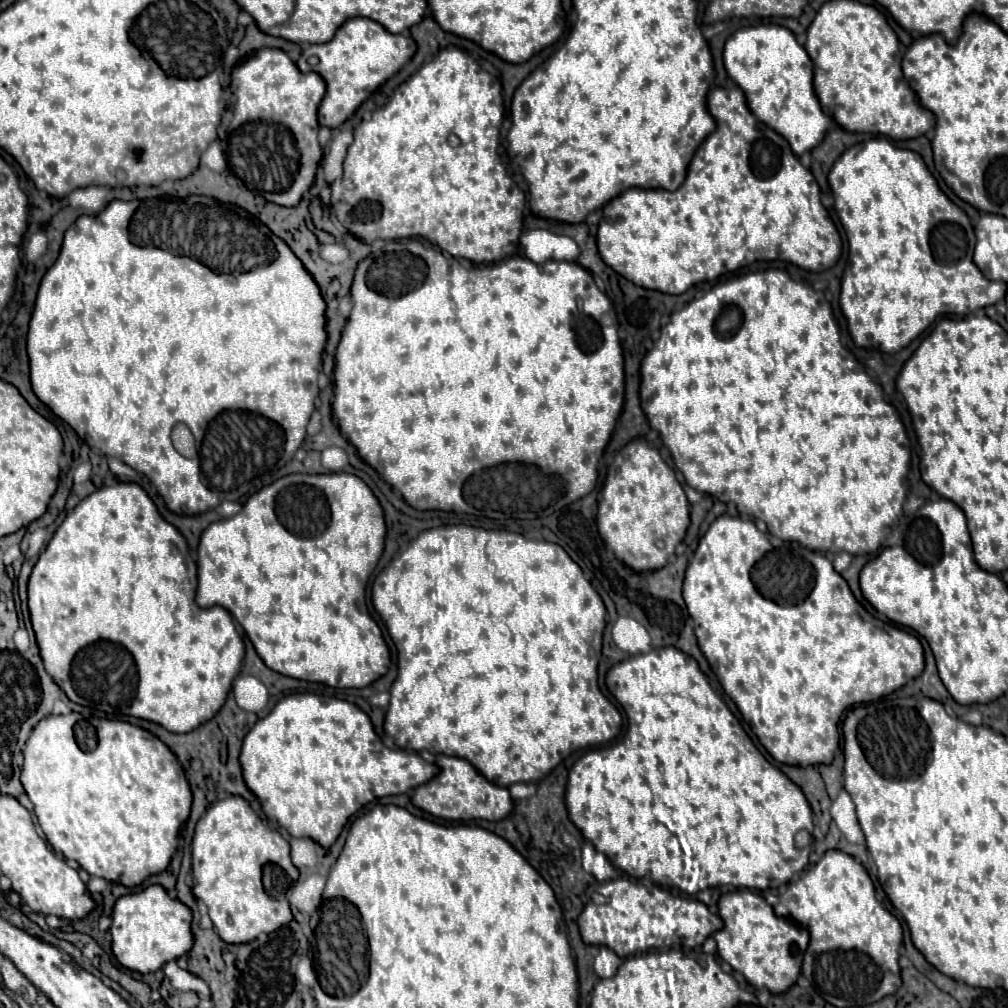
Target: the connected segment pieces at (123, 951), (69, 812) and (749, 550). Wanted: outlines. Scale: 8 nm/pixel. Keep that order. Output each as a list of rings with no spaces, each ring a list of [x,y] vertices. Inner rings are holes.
[[[151,884],[141,892],[121,896],[113,908],[111,918],[113,924],[109,932],[113,936],[113,954],[121,962],[121,966],[129,970],[141,974],[155,972],[169,960],[181,958],[191,950],[193,912],[181,900],[171,898],[169,892],[159,884]]]
[[[75,712],[67,716],[45,716],[23,748],[25,764],[21,782],[35,806],[39,826],[55,852],[79,862],[91,876],[101,876],[123,886],[137,886],[147,876],[159,874],[169,866],[177,850],[177,834],[189,818],[192,792],[177,756],[149,730],[121,720],[97,720],[91,744],[79,744],[75,736]]]
[[[719,516],[707,530],[707,534],[701,538],[695,556],[685,572],[685,582],[683,582],[683,598],[687,604],[687,610],[693,618],[697,626],[695,634],[699,640],[699,646],[703,650],[703,654],[707,656],[711,668],[715,670],[715,674],[719,676],[723,690],[733,698],[733,702],[737,704],[737,708],[741,710],[745,722],[751,724],[753,732],[759,736],[761,744],[767,748],[767,752],[789,766],[813,766],[813,764],[831,764],[833,760],[833,752],[839,746],[839,718],[843,714],[843,710],[847,710],[853,704],[865,704],[865,702],[873,702],[879,700],[885,694],[891,694],[895,690],[899,690],[901,686],[907,684],[907,680],[917,678],[923,668],[925,668],[925,656],[923,656],[923,646],[917,640],[917,636],[899,630],[899,628],[889,628],[889,632],[883,628],[875,628],[871,624],[871,616],[869,612],[855,600],[847,580],[835,572],[833,562],[827,554],[819,552],[819,550],[809,550],[803,546],[781,546],[775,548],[769,540],[769,536],[765,532],[761,532],[753,520],[741,520],[741,518],[733,518],[733,516]]]

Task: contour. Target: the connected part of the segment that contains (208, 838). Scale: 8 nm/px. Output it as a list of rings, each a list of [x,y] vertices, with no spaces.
[[[225,796],[207,808],[199,818],[195,828],[193,850],[193,874],[195,886],[193,894],[209,906],[209,916],[217,934],[229,944],[241,944],[255,940],[261,932],[273,932],[283,924],[291,922],[291,910],[287,902],[287,890],[297,882],[299,870],[291,862],[289,842],[279,830],[271,830],[251,808],[251,804],[241,796]]]

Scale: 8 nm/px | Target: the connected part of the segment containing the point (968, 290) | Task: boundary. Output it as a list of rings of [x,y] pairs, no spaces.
[[[871,138],[855,144],[833,164],[829,186],[835,196],[835,212],[849,238],[849,260],[841,282],[841,310],[855,346],[877,346],[883,352],[899,352],[937,316],[965,316],[997,304],[1005,296],[1007,284],[987,280],[973,262],[975,232],[969,216],[939,188],[917,152],[897,148],[887,138]]]

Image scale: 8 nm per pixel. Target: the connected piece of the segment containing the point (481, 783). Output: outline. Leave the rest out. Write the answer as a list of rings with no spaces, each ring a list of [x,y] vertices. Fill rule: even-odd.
[[[437,754],[437,766],[441,772],[431,778],[427,784],[419,786],[413,792],[413,804],[441,820],[503,820],[503,816],[509,816],[513,812],[513,798],[509,794],[509,788],[497,786],[489,782],[483,774],[475,770],[475,766],[457,756],[445,756]]]

